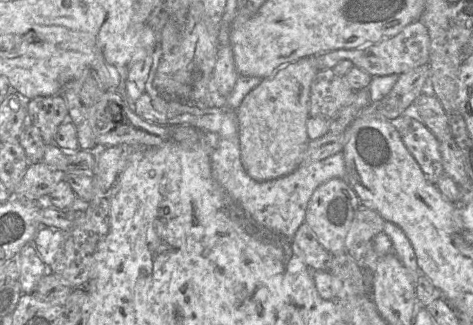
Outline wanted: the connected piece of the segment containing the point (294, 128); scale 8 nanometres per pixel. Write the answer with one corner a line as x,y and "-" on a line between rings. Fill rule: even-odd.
305,57
292,63
289,63
276,70
272,76
262,78
261,82
245,96
243,101
238,106
236,114
240,138
241,161
247,174
255,181
264,182
280,178
282,176
292,173
302,164
305,151
310,141
307,134
307,120
310,117
309,104
311,84
318,72
319,69
317,67
316,59
314,57

